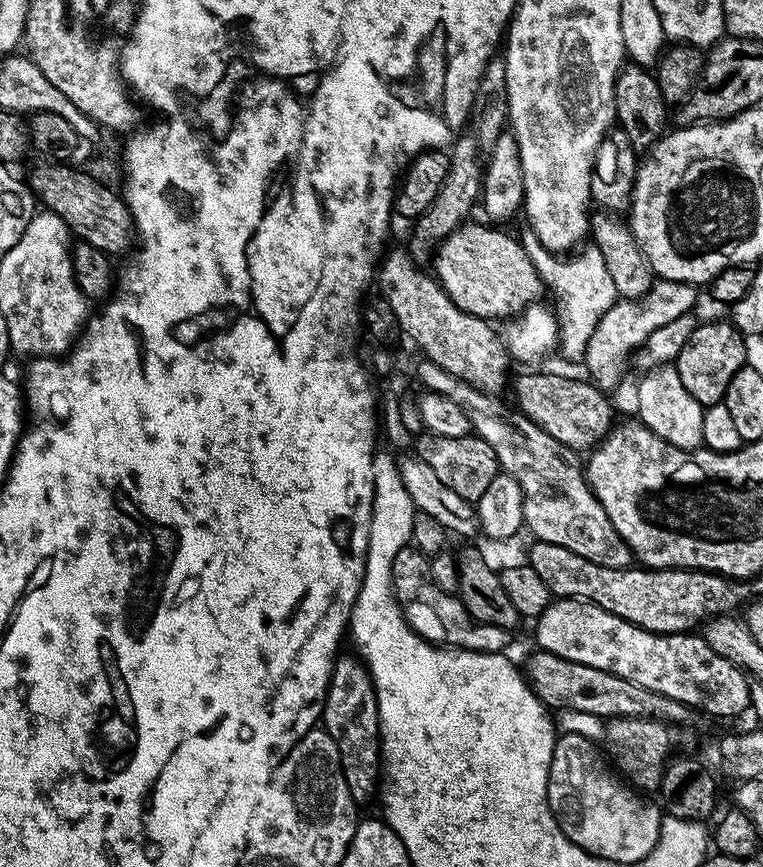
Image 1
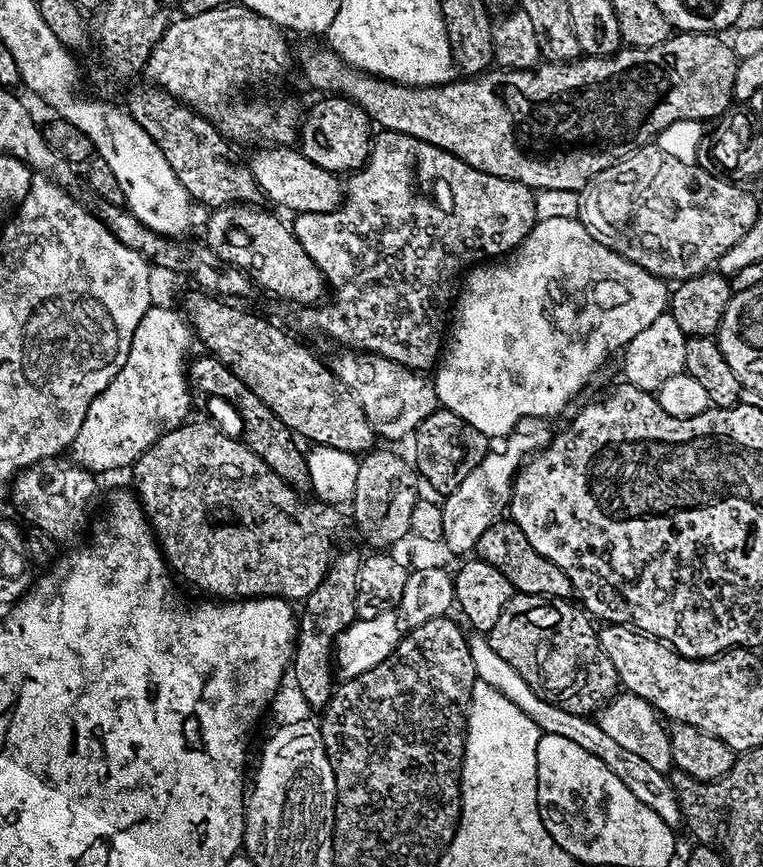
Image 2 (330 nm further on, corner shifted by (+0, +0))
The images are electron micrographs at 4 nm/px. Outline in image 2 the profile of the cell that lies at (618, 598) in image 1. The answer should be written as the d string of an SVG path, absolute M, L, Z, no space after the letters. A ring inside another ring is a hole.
M501 518L486 526L476 542L474 552L479 559L490 562L494 570L502 570L502 574L510 578L517 593L525 596L557 596L563 600L573 595L568 575L558 566L554 566L550 558L542 558L542 554L538 554L538 550L534 550L530 542L526 542L526 534L522 534L520 527L510 518Z

